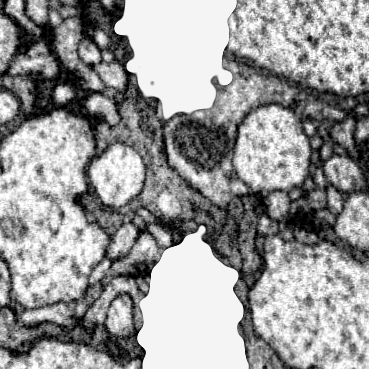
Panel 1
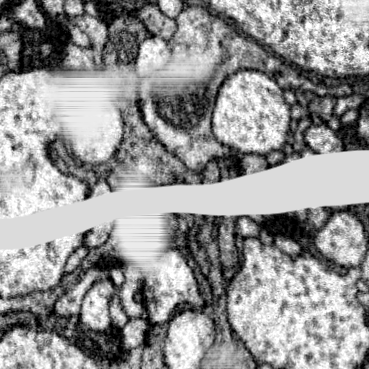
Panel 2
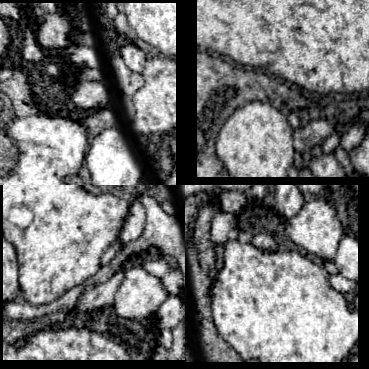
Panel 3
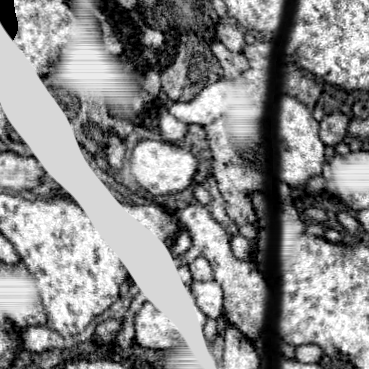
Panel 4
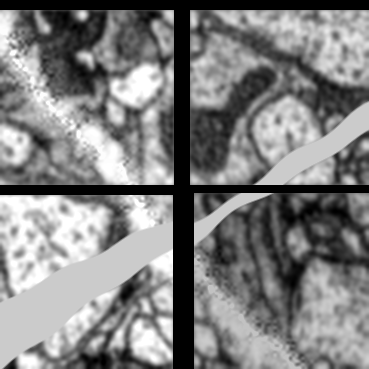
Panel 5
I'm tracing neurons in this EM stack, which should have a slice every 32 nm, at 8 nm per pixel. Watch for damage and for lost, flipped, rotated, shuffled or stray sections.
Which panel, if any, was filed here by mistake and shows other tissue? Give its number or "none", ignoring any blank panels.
none

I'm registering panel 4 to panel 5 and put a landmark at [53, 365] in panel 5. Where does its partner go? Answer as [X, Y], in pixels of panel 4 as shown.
[62, 344]

